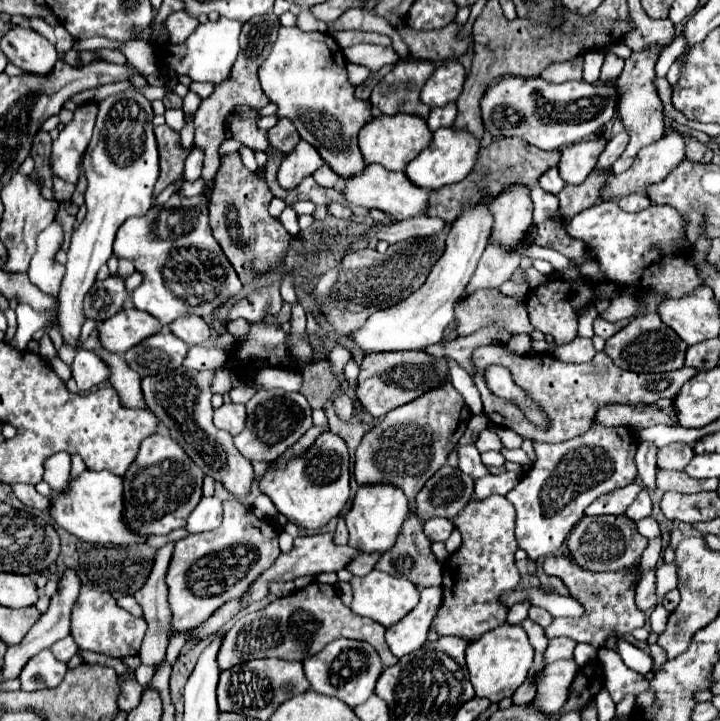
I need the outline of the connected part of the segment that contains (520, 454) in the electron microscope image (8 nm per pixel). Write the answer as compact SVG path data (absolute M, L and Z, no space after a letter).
M502 450L502 456L510 462L518 462L520 466L532 466L532 460L528 458L528 454L524 450Z

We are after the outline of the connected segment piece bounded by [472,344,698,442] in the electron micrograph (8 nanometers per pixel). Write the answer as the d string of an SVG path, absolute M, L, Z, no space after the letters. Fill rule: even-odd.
M486 344L486 346L478 346L472 352L472 364L476 368L476 374L472 376L476 388L480 390L482 396L482 404L484 404L484 416L502 428L510 428L512 432L520 434L522 438L528 438L532 442L564 442L570 438L576 438L578 434L586 432L598 412L598 406L606 406L606 404L628 404L628 406L650 406L660 398L674 398L682 384L686 384L692 376L696 376L698 370L694 368L680 368L674 372L664 372L664 374L636 374L636 372L628 372L622 368L616 368L614 362L598 352L590 362L586 364L566 364L560 362L558 358L554 358L552 354L546 352L528 352L528 354L508 354L504 344ZM490 364L502 364L512 372L514 382L524 388L548 414L550 418L550 430L538 430L534 424L526 422L524 414L496 398L488 388L486 382L482 378L482 370L484 366Z

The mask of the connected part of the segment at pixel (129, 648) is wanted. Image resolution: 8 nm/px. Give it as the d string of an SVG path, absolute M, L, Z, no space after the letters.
M88 586L80 588L80 596L72 608L72 632L70 632L80 650L106 654L110 658L136 656L146 628L148 626L142 618L134 618L126 610L122 610L108 592L98 592Z

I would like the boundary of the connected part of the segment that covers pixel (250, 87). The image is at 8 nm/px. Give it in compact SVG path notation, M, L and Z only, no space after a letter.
M268 12L268 14L262 14L262 16L254 16L242 26L240 54L238 54L238 60L232 66L230 78L226 82L222 82L218 88L214 88L212 96L208 96L200 104L200 108L198 108L196 116L194 116L194 130L196 130L194 144L200 146L204 150L204 154L206 154L204 168L202 168L202 178L206 180L206 184L212 182L212 178L214 178L218 166L220 166L218 146L226 138L226 130L222 132L220 124L224 124L226 116L232 114L236 110L236 106L248 106L248 108L260 110L260 108L268 106L268 102L270 102L266 98L266 94L262 94L262 88L260 88L260 82L258 82L258 68L264 62L264 58L270 54L270 50L274 46L274 38L278 36L278 30L280 30L280 20L278 20L278 16L274 12Z

